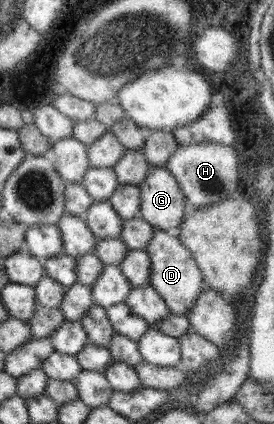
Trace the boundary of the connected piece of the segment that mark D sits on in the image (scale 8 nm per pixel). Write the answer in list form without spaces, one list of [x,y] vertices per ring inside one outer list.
[[[154,228],[152,239],[145,247],[145,252],[151,261],[151,276],[149,284],[166,302],[168,309],[174,315],[186,315],[189,307],[197,300],[200,292],[208,288],[201,269],[196,265],[190,250],[172,233]]]

